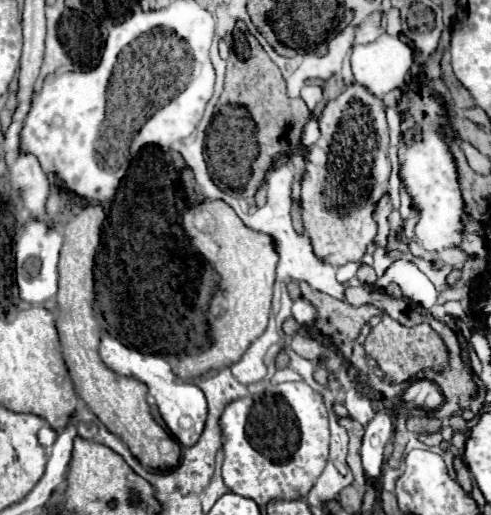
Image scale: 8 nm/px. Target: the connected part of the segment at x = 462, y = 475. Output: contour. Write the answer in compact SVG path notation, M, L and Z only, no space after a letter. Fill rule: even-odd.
M456 457L454 465L456 465L456 471L458 471L458 483L470 493L470 491L472 491L472 481L470 481L470 473L468 473L468 469L464 467L464 463L462 463L460 457Z

